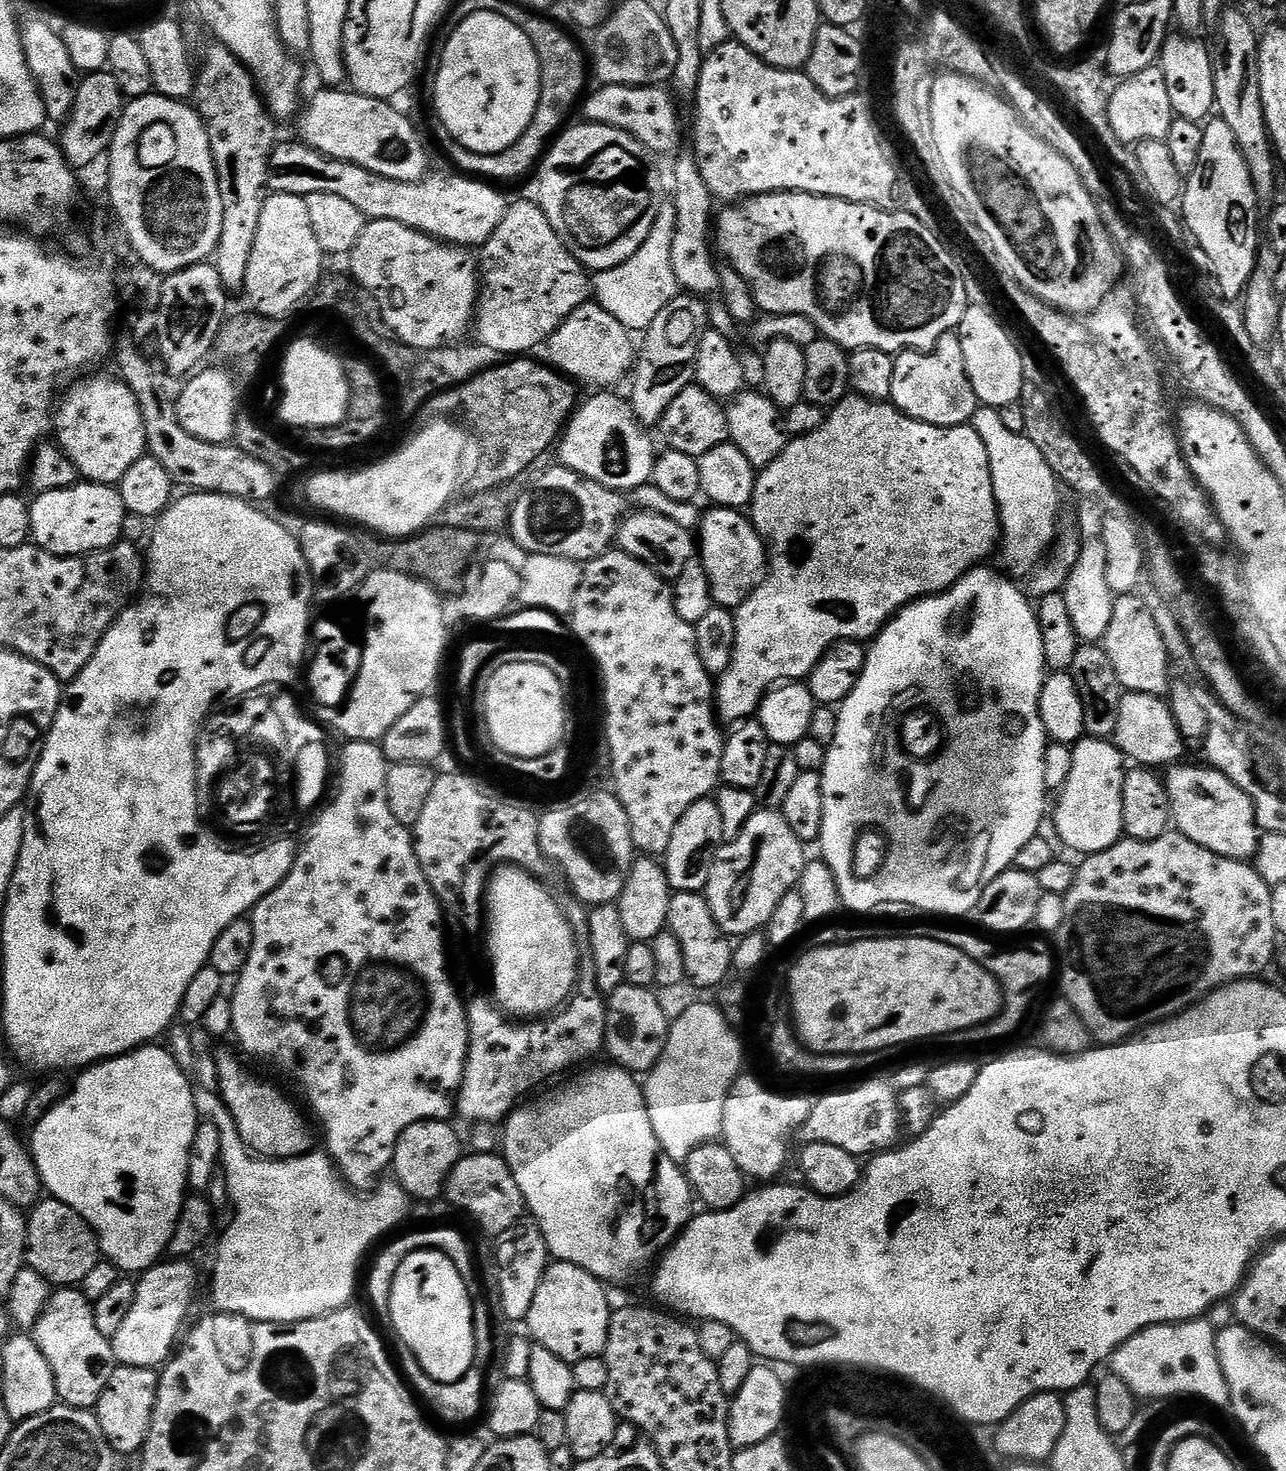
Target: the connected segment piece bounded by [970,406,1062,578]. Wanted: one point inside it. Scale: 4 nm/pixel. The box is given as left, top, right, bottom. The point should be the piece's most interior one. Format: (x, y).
(1027, 493)

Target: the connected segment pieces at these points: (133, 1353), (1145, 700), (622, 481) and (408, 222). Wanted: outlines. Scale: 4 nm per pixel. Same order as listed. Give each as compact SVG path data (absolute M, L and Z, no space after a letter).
M168 1258L143 1273L136 1284L134 1307L111 1340L117 1365L159 1369L167 1364L181 1339L180 1327L192 1308L195 1296L196 1268L187 1259Z
M1125 692L1118 706L1114 743L1129 761L1153 770L1164 770L1183 761L1186 741L1181 736L1169 701L1141 692Z
M608 390L597 391L572 413L558 440L559 463L588 480L598 482L603 488L631 494L651 481L658 452L652 449L651 438L632 413L631 403L625 397L623 400L612 394Z
M284 142L277 143L275 150L272 152L270 158L270 166L268 167L268 191L269 193L277 192L278 194L294 194L295 196L309 196L310 194L338 194L342 198L346 198L346 202L354 202L354 206L357 210L362 210L362 214L368 220L389 220L390 222L402 222L402 226L410 226L414 230L418 230L422 234L427 236L433 236L435 240L443 240L446 244L455 244L458 248L466 248L469 250L479 249L488 241L494 234L494 230L498 230L498 226L502 222L502 218L506 214L508 205L510 203L509 197L504 197L499 192L499 187L493 186L488 182L481 182L476 178L469 178L464 174L455 174L456 176L435 176L435 174L429 174L419 182L398 182L394 178L382 178L378 174L374 174L370 170L362 170L362 166L354 166L350 162L345 160L335 160L329 156L322 155L321 152L315 152L314 149L309 148L307 144L303 142L295 142L296 144L284 144Z

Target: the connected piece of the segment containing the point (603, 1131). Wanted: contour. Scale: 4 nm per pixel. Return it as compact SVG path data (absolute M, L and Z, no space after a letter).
M619 1066L607 1067L589 1067L584 1070L589 1070L589 1072L581 1071L576 1074L581 1074L581 1076L573 1075L571 1077L573 1080L569 1084L564 1084L561 1088L546 1093L545 1096L537 1095L532 1098L537 1098L537 1100L529 1099L527 1102L521 1103L512 1115L503 1121L504 1149L502 1149L502 1155L514 1174L514 1182L518 1182L518 1190L522 1190L524 1203L531 1219L540 1225L540 1233L546 1238L549 1253L557 1261L565 1264L576 1264L582 1270L589 1272L595 1280L607 1282L611 1285L610 1283L620 1284L623 1280L634 1279L648 1263L651 1265L675 1241L694 1215L694 1209L692 1209L694 1193L692 1183L688 1181L688 1173L677 1161L672 1160L664 1153L664 1149L661 1148L658 1138L654 1134L648 1107L644 1101L641 1081L633 1073Z

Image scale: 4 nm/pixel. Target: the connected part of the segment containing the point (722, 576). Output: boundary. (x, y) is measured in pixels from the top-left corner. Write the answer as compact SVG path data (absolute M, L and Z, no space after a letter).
M712 506L701 515L698 529L698 559L704 568L708 585L712 591L713 605L735 610L740 607L746 598L766 575L766 549L764 540L756 533L751 519L743 511L734 508Z

